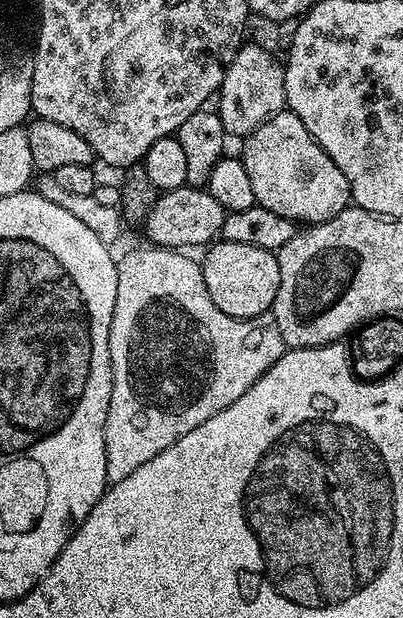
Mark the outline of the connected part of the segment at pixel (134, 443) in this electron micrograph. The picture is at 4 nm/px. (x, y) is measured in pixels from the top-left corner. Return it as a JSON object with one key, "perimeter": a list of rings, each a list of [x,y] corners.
{"perimeter":[[[145,246],[146,248],[134,248],[131,252],[126,252],[121,257],[117,257],[118,277],[116,278],[116,306],[112,314],[112,326],[108,334],[108,350],[110,351],[110,361],[112,362],[112,398],[108,406],[106,415],[106,478],[110,484],[120,482],[136,470],[136,466],[144,466],[144,462],[152,462],[156,454],[168,450],[188,430],[196,430],[200,422],[208,422],[212,414],[220,414],[240,394],[244,394],[250,387],[260,379],[263,374],[271,368],[282,357],[284,345],[280,326],[276,326],[276,318],[273,311],[268,311],[263,316],[253,316],[245,320],[244,318],[232,318],[232,314],[224,314],[216,302],[212,302],[212,294],[208,294],[208,286],[204,286],[204,274],[202,273],[201,263],[197,259],[193,260],[193,255],[187,254],[182,250],[172,248],[159,248],[157,246]]]}

